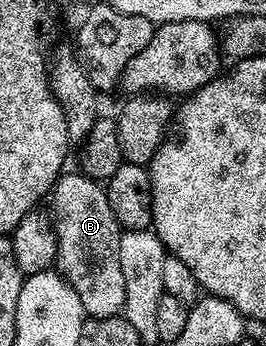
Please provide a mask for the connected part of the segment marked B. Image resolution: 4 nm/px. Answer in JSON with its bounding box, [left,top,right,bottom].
[50,171,124,318]

